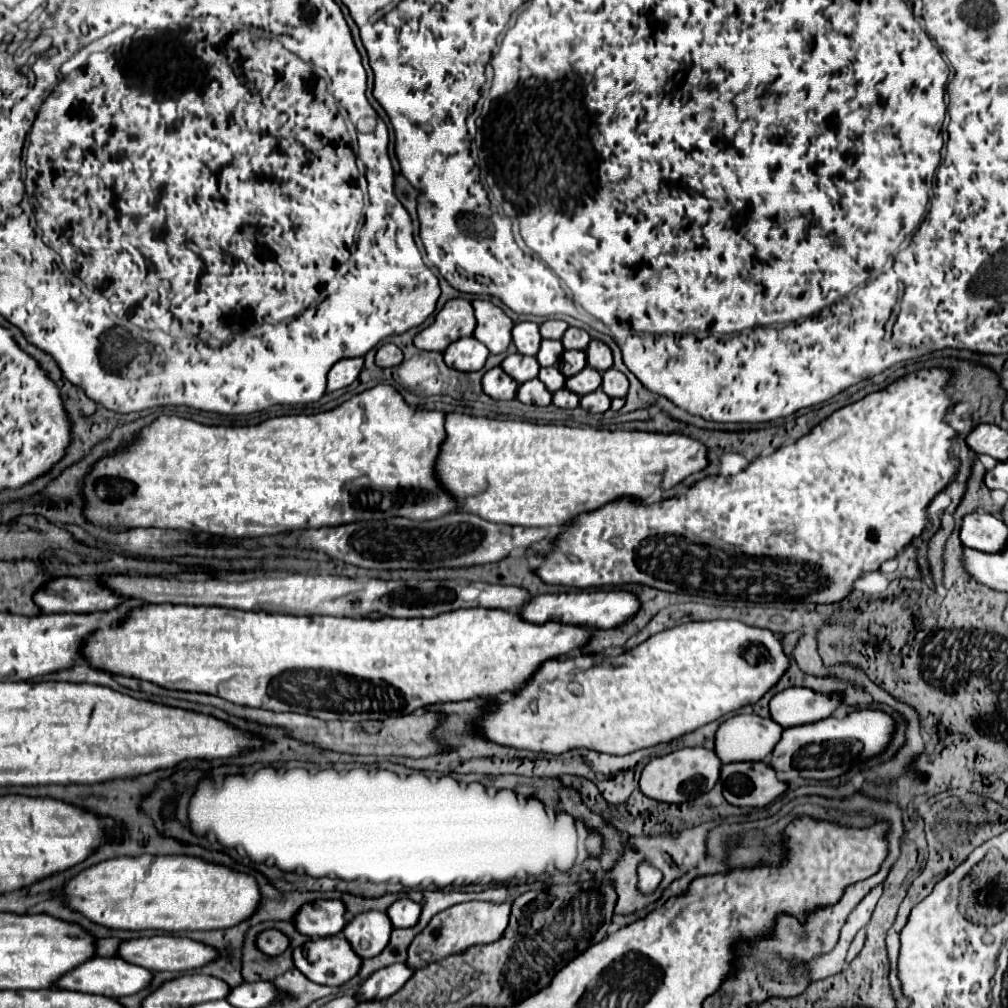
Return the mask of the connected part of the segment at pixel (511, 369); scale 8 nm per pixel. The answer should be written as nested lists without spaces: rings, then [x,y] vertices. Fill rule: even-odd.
[[[511,354],[501,362],[501,368],[515,378],[519,384],[535,378],[539,374],[539,362],[535,356],[523,356],[523,354]]]

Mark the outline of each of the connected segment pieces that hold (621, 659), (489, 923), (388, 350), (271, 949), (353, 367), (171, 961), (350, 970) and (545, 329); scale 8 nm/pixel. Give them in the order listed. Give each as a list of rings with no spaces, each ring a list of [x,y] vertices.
[[[711,620],[711,622],[687,622],[685,626],[675,626],[673,630],[663,630],[661,634],[655,634],[653,638],[645,640],[641,646],[629,650],[629,652],[623,652],[619,654],[617,658],[607,658],[601,666],[595,666],[593,664],[593,658],[591,654],[587,652],[573,652],[571,656],[565,656],[561,660],[549,660],[545,662],[537,674],[531,678],[531,682],[527,682],[527,686],[513,696],[511,702],[499,702],[499,704],[493,704],[487,708],[485,716],[481,718],[479,726],[481,726],[481,732],[497,742],[497,744],[503,744],[503,746],[513,746],[513,748],[523,748],[523,750],[541,750],[541,752],[549,752],[549,754],[563,754],[567,750],[573,750],[573,748],[587,748],[587,750],[595,750],[595,752],[603,752],[603,754],[631,754],[635,750],[641,750],[641,748],[649,748],[653,744],[661,744],[661,742],[671,742],[673,738],[679,738],[687,732],[693,732],[729,712],[735,712],[747,704],[755,704],[757,700],[763,698],[763,694],[767,690],[771,690],[779,680],[781,676],[787,672],[789,668],[789,656],[783,652],[783,644],[781,640],[767,628],[755,628],[755,626],[747,626],[743,622],[737,622],[737,620]]]
[[[463,902],[455,904],[431,918],[431,922],[425,926],[421,934],[415,936],[415,940],[409,946],[409,958],[407,964],[413,968],[423,968],[429,962],[437,962],[441,958],[447,958],[449,954],[457,954],[461,950],[467,950],[473,944],[485,944],[495,942],[501,938],[507,920],[511,912],[511,902],[493,904],[493,902]]]
[[[383,344],[379,346],[377,354],[375,354],[375,364],[381,368],[391,368],[391,366],[399,366],[403,362],[403,352],[395,346],[395,344]]]
[[[275,928],[263,930],[263,932],[257,936],[257,948],[259,948],[263,954],[267,954],[267,956],[283,954],[287,946],[289,946],[289,938],[287,938],[283,932],[275,930]]]
[[[345,358],[337,362],[337,366],[329,370],[327,392],[335,392],[335,390],[349,386],[359,376],[361,368],[363,368],[363,358]]]
[[[151,936],[151,938],[133,938],[133,940],[125,940],[119,944],[117,956],[123,958],[129,964],[135,966],[143,966],[151,972],[187,972],[187,970],[195,970],[205,966],[207,962],[211,962],[217,954],[213,954],[213,950],[209,950],[209,946],[201,946],[201,942],[193,942],[189,938],[179,938],[179,936]]]
[[[341,934],[311,938],[305,948],[309,956],[305,966],[301,966],[301,972],[315,984],[341,986],[359,970],[361,960],[353,954],[353,948]]]
[[[547,320],[539,326],[539,332],[543,338],[551,338],[551,340],[561,340],[561,336],[565,334],[567,324],[563,320]]]

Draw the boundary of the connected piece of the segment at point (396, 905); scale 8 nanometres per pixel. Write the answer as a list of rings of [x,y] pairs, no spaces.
[[[399,898],[387,908],[387,916],[395,928],[415,926],[419,914],[421,914],[421,904],[413,902],[409,898]]]

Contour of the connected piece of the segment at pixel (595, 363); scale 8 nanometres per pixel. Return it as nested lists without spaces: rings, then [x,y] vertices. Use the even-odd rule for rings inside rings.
[[[591,340],[587,346],[587,364],[599,372],[605,372],[613,366],[613,354],[607,344],[601,340]]]

